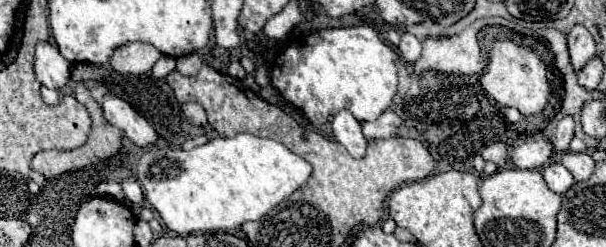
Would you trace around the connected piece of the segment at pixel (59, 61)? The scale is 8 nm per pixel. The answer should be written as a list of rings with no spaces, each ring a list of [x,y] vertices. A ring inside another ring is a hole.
[[[37,43],[35,51],[35,75],[37,81],[49,89],[59,91],[67,85],[71,77],[71,63],[59,53],[59,49],[53,43]]]

